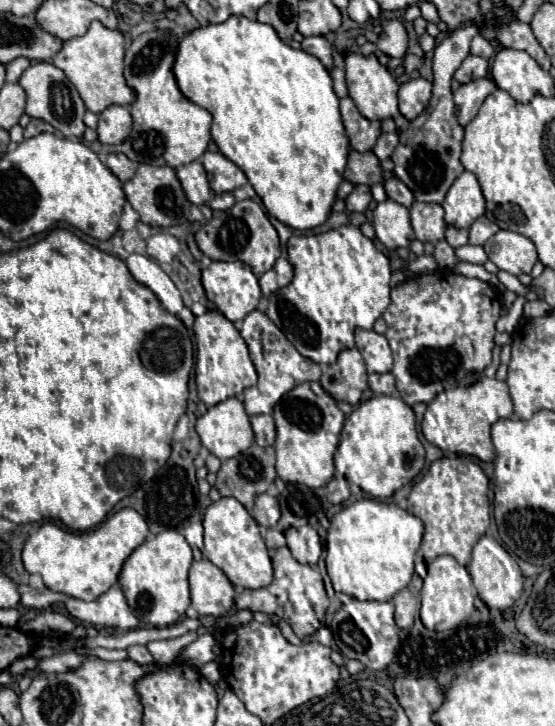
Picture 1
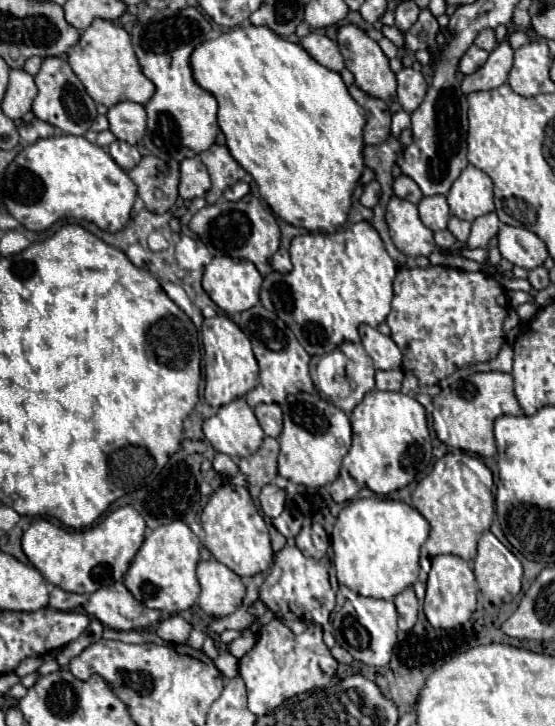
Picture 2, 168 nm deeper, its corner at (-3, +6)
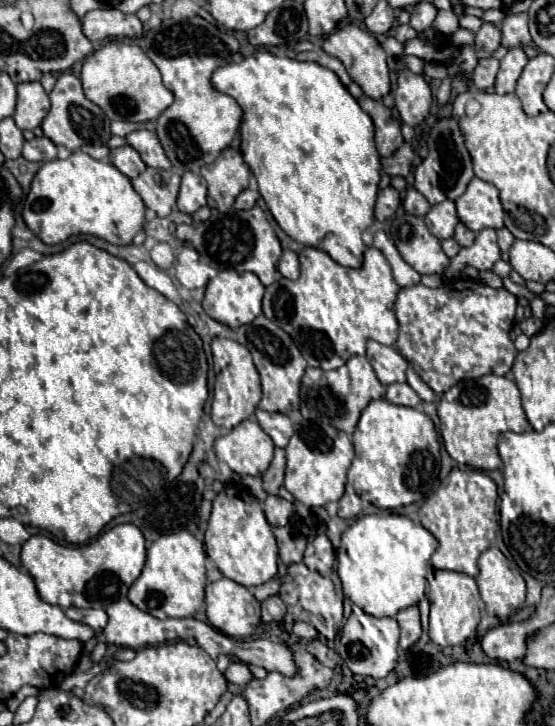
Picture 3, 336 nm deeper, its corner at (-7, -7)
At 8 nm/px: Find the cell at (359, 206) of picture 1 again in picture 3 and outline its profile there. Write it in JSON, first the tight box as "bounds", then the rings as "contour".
{"bounds":[375,187,399,221],"contour":[[[393,187],[381,189],[377,195],[377,203],[375,203],[375,219],[385,221],[397,211],[397,207],[399,207],[399,193]]]}

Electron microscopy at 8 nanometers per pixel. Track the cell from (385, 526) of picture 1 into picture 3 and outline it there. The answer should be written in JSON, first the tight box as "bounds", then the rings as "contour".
{"bounds":[337,513,437,617],"contour":[[[383,513],[383,515],[363,515],[349,525],[341,537],[337,549],[337,574],[345,597],[359,605],[365,613],[373,617],[395,617],[401,609],[417,605],[425,597],[425,571],[427,563],[437,549],[437,539],[419,523],[413,523],[405,515]]]}

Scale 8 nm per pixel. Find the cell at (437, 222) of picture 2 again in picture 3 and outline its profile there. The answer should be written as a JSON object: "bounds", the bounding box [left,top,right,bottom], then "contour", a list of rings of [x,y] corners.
{"bounds":[425,201,459,239],"contour":[[[443,201],[439,205],[433,205],[425,215],[425,225],[437,239],[453,237],[457,223],[459,223],[459,217],[455,213],[453,201]]]}

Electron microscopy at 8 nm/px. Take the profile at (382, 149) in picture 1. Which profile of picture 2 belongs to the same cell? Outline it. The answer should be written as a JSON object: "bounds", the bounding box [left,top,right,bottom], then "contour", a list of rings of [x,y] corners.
{"bounds":[391,110,411,136],"contour":[[[399,110],[397,114],[393,114],[393,126],[391,126],[391,132],[393,132],[395,136],[399,136],[401,130],[405,130],[405,128],[409,128],[409,126],[411,126],[411,118],[409,118],[409,114],[407,114],[405,110]]]}

